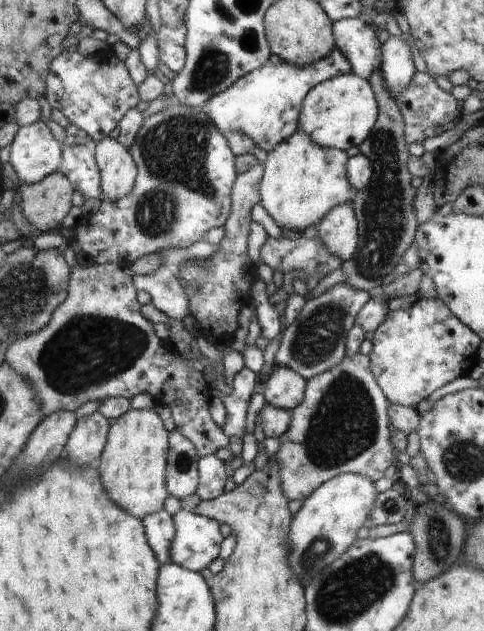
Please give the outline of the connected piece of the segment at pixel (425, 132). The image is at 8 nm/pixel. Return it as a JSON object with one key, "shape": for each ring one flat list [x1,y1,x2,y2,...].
{"shape":[[416,71,405,92,396,98,404,122,404,138,407,145,423,142,426,138,443,134,451,130,461,116,459,100,449,92,441,89,435,79,428,73]]}

